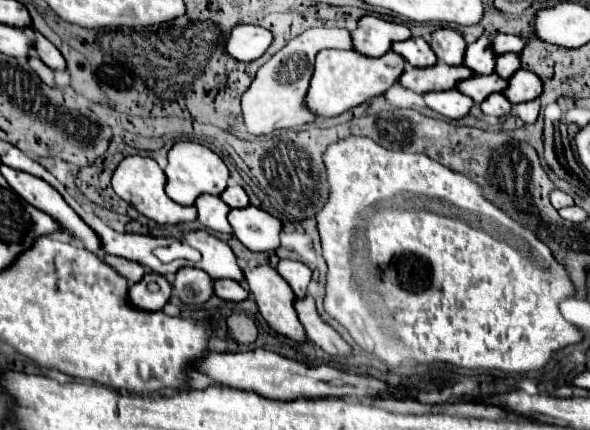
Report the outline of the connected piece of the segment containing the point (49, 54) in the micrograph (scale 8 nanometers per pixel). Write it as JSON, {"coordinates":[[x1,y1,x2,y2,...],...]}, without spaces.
{"coordinates":[[36,29,34,31,34,41,32,41,32,49,38,53,38,57,50,67,50,69,66,69,66,61,62,57,62,53,46,39,42,37]]}

